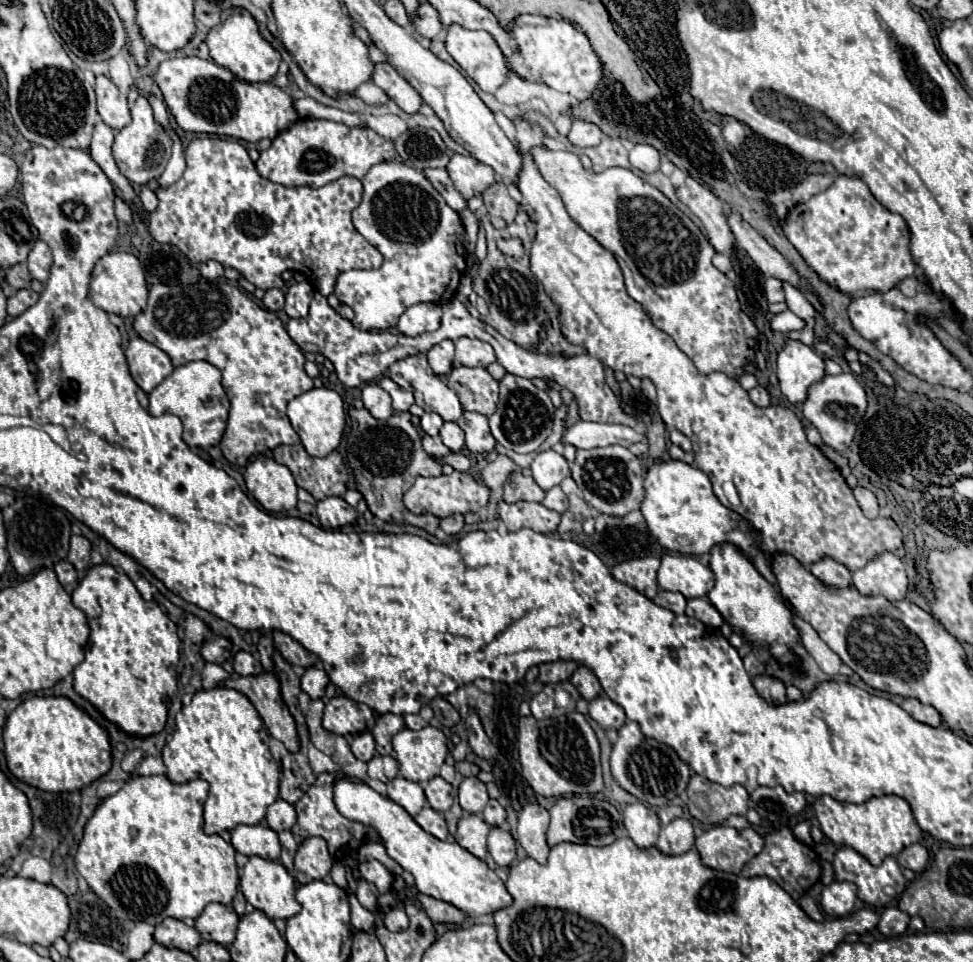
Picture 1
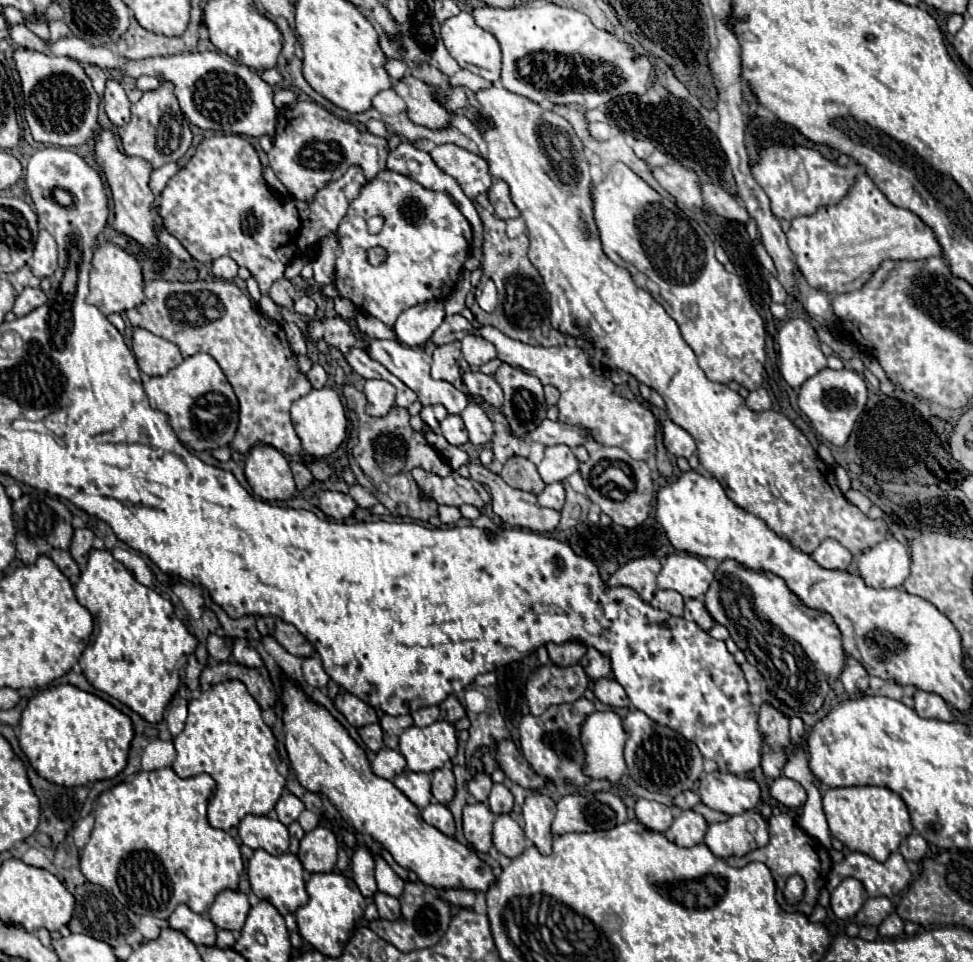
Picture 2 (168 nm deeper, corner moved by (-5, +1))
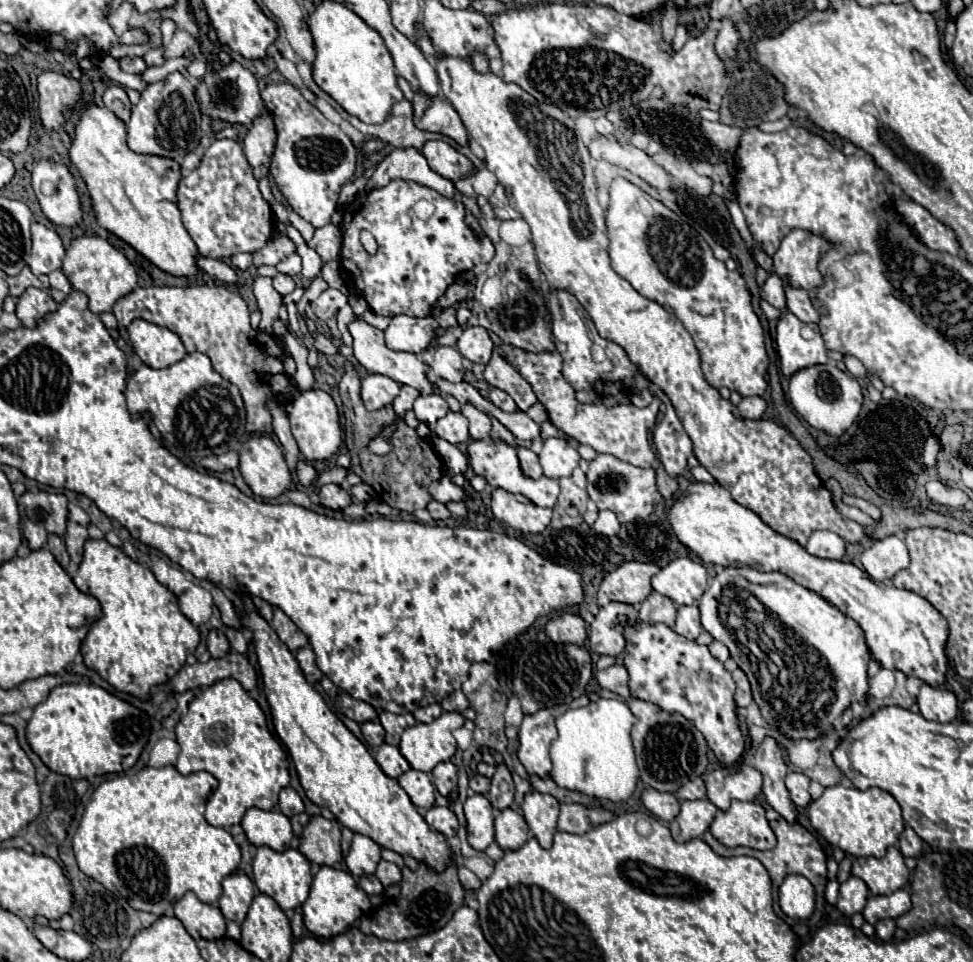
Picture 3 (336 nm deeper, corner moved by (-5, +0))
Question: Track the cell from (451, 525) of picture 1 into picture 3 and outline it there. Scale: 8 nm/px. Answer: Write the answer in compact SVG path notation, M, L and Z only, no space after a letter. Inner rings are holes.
M432 500L432 502L430 502L428 512L430 512L430 516L432 516L434 520L446 520L446 518L450 518L450 510L448 510L442 502L438 502L438 500Z

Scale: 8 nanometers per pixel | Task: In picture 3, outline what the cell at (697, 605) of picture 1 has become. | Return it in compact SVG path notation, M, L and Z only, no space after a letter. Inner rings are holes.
M680 606L678 608L678 618L674 630L690 640L696 640L702 632L700 624L700 610L696 606Z

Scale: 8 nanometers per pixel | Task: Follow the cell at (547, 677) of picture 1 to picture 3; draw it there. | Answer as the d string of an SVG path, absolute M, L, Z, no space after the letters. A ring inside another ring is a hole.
M566 612L558 618L550 618L546 624L546 634L556 644L576 644L584 646L586 642L586 624L578 614Z

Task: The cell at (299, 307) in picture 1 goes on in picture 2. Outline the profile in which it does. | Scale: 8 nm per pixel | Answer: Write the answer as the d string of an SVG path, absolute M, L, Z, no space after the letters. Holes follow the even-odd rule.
M308 295L296 299L296 311L306 315L306 317L314 317L316 315L316 301L312 297L308 297Z

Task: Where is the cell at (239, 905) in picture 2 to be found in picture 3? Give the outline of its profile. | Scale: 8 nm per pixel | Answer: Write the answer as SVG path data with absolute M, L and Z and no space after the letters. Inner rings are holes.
M232 874L222 882L222 896L218 900L218 908L226 920L242 924L250 902L254 898L254 884L244 874Z

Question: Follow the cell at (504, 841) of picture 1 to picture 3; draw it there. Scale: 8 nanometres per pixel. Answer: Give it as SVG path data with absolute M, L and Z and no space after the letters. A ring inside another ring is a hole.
M512 808L498 812L494 818L494 826L496 826L496 842L502 850L518 850L530 838L526 820Z

